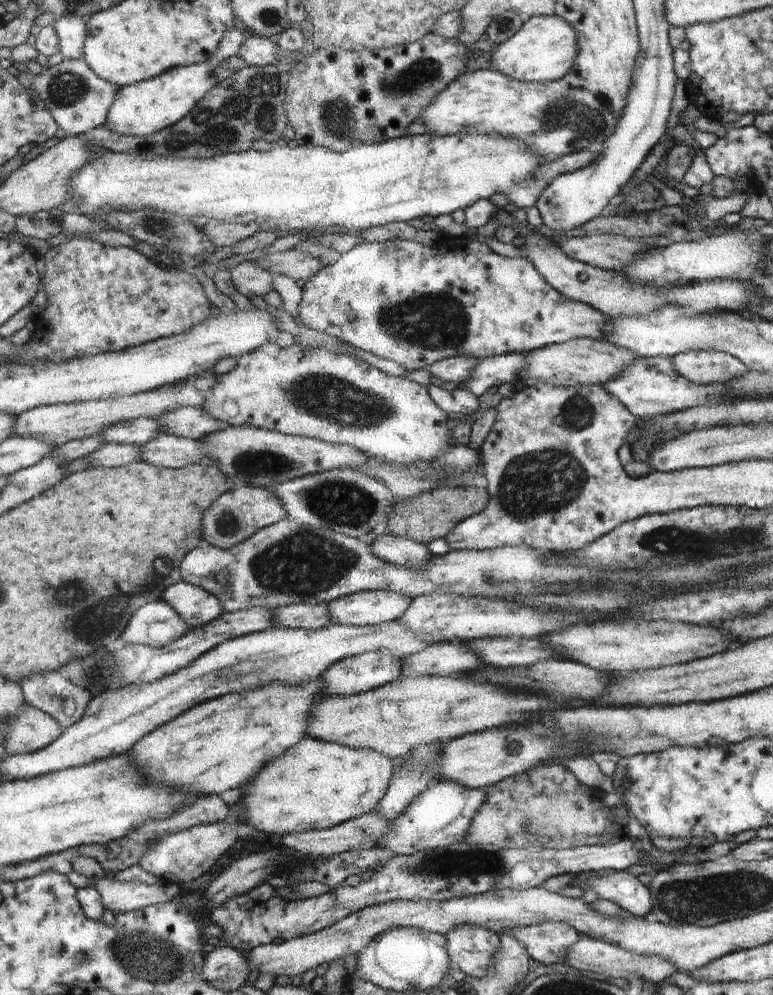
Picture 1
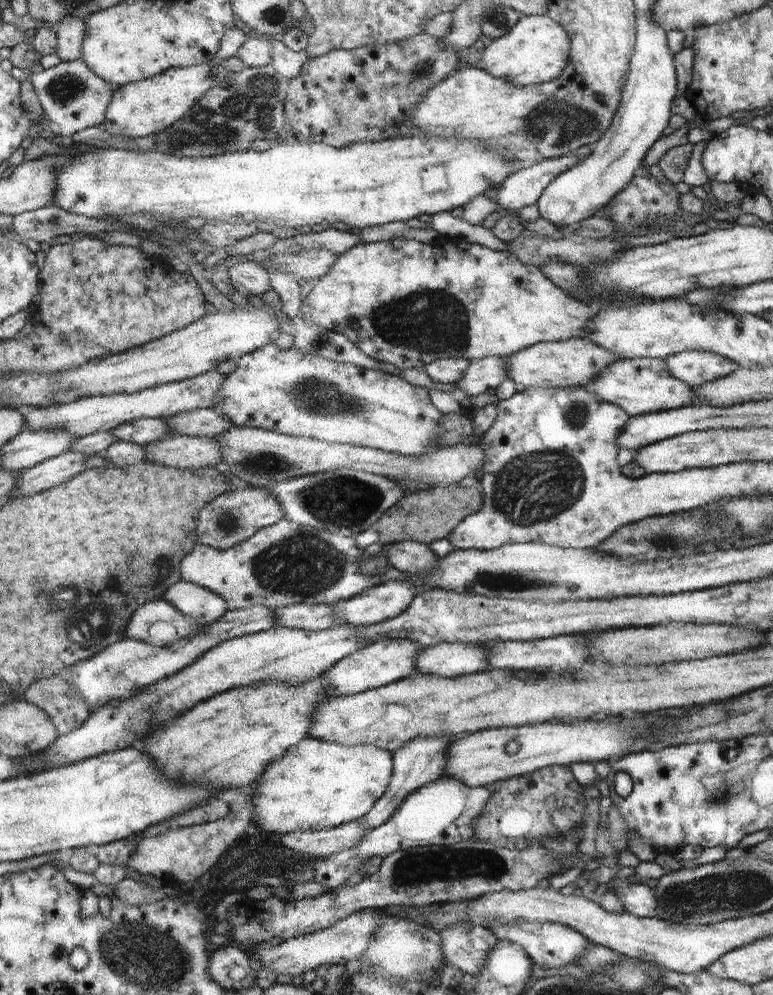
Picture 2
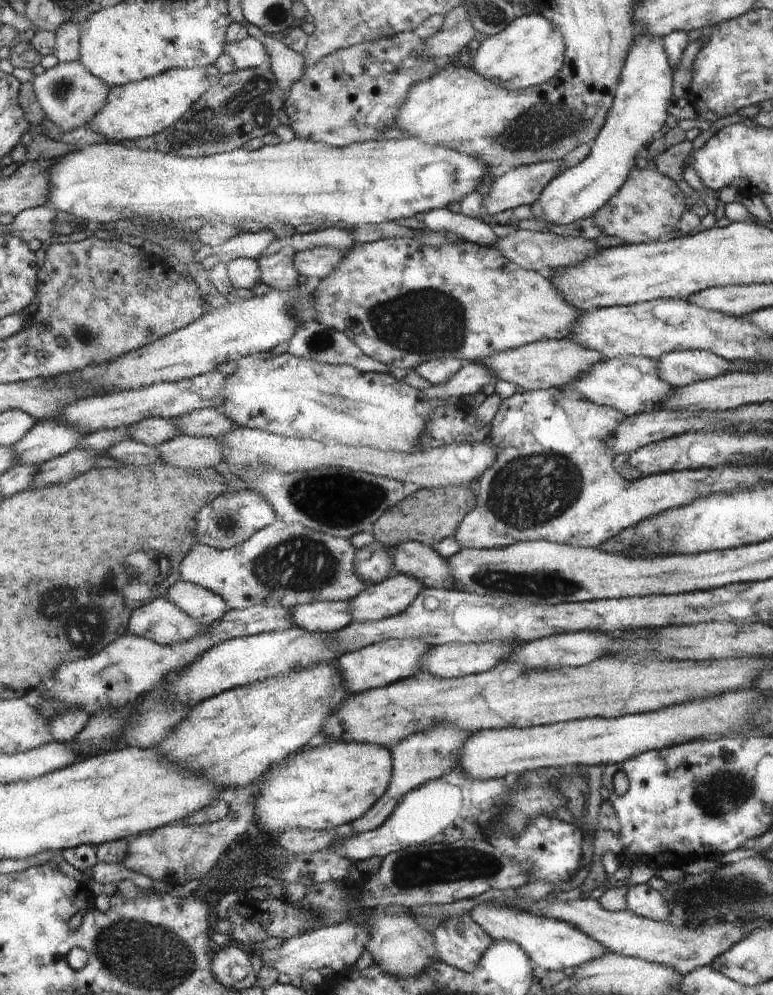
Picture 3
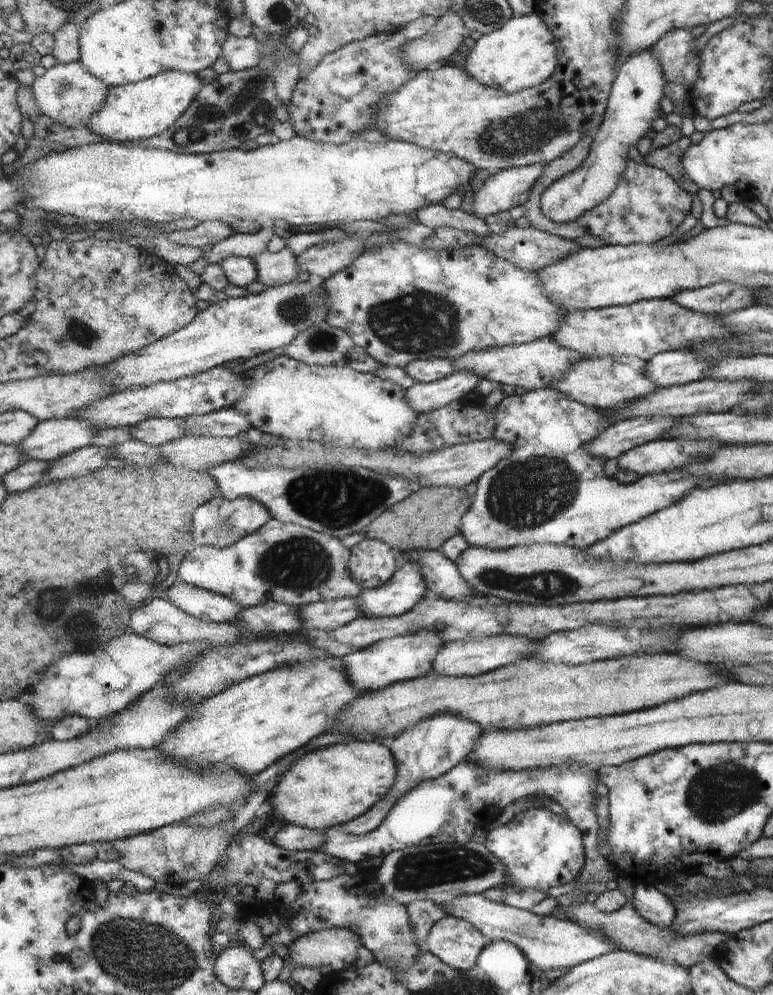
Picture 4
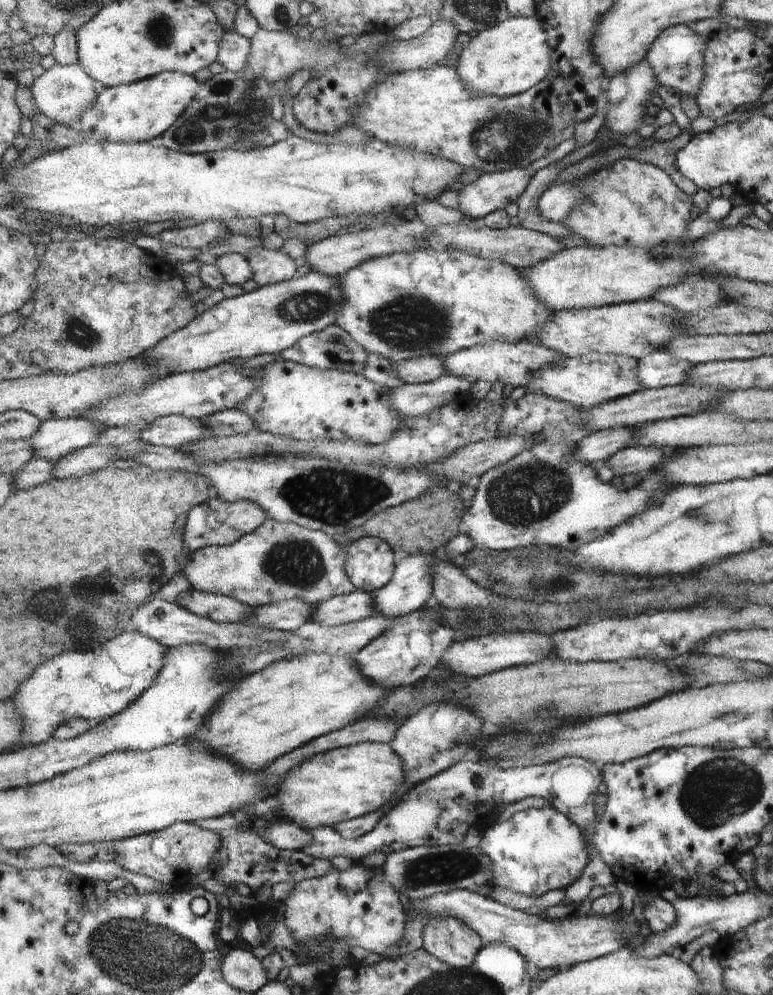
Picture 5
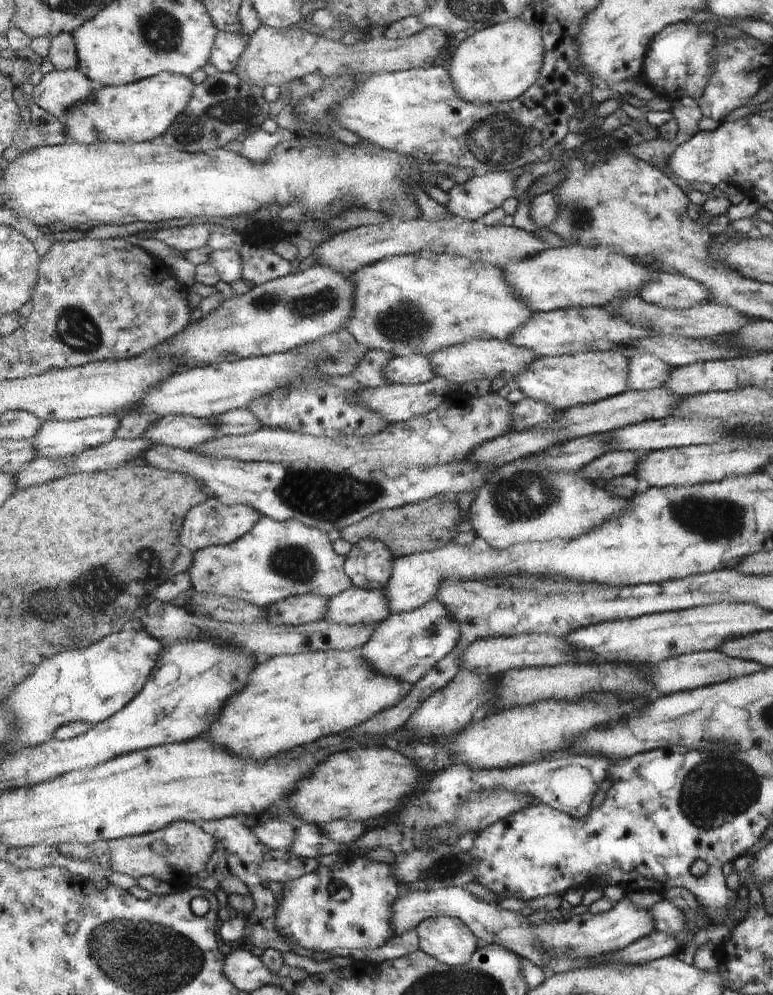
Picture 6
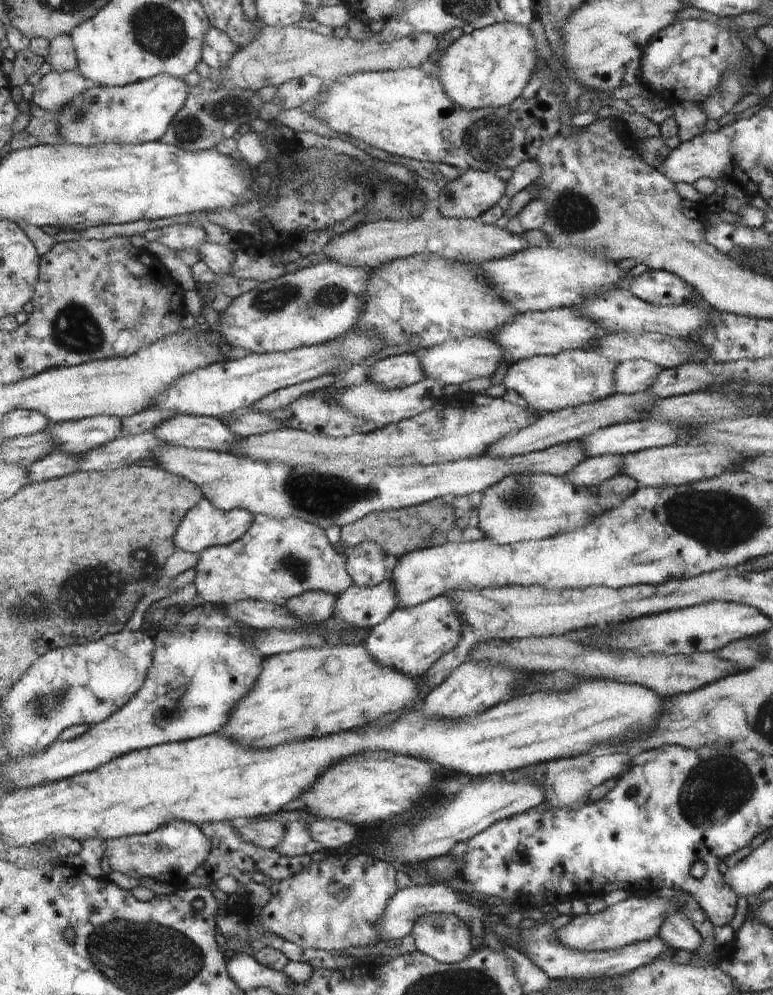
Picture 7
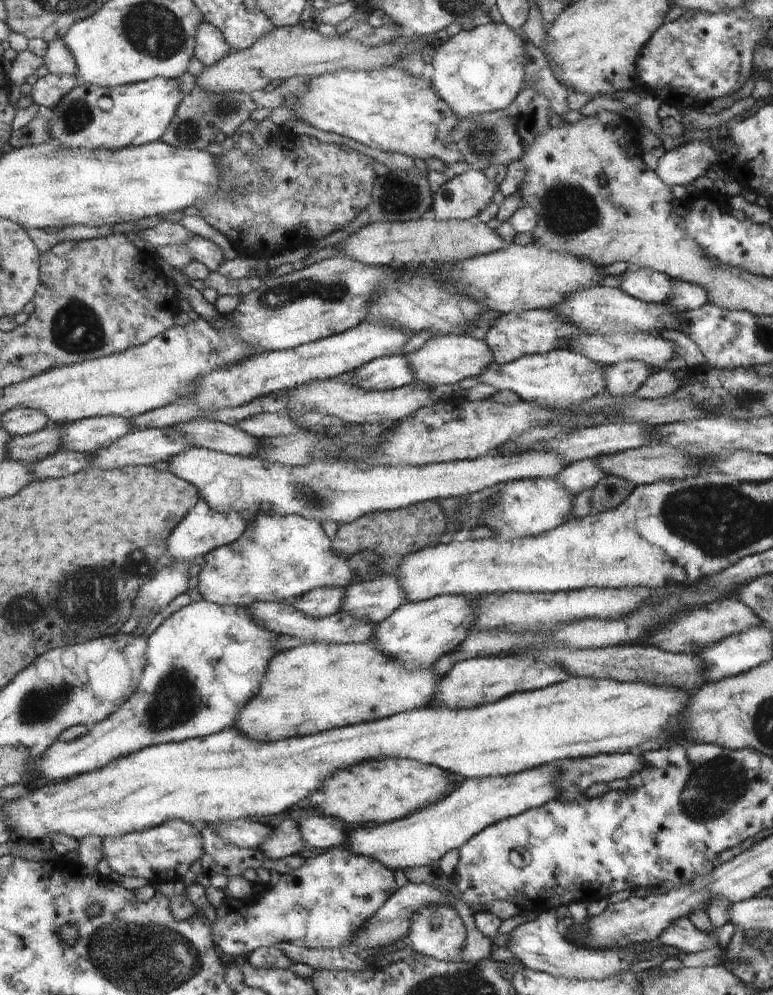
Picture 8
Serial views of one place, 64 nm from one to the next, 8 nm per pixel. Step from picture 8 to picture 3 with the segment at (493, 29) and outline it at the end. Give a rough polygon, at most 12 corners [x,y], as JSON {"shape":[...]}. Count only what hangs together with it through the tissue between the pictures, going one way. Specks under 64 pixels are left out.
{"shape":[[518,16],[471,53],[479,76],[536,87],[567,55],[558,29]]}

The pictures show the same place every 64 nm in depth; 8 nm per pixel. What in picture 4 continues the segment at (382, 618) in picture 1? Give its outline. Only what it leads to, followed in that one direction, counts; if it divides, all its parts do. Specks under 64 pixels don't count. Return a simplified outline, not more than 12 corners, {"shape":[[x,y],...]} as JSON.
{"shape":[[406,561],[387,584],[358,597],[365,617],[400,617],[427,582]]}

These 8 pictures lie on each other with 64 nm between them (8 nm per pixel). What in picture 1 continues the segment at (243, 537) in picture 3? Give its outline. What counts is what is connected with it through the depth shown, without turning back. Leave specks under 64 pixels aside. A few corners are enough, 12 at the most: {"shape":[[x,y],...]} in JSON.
{"shape":[[239,485],[204,515],[204,541],[231,549],[287,518],[272,490]]}

